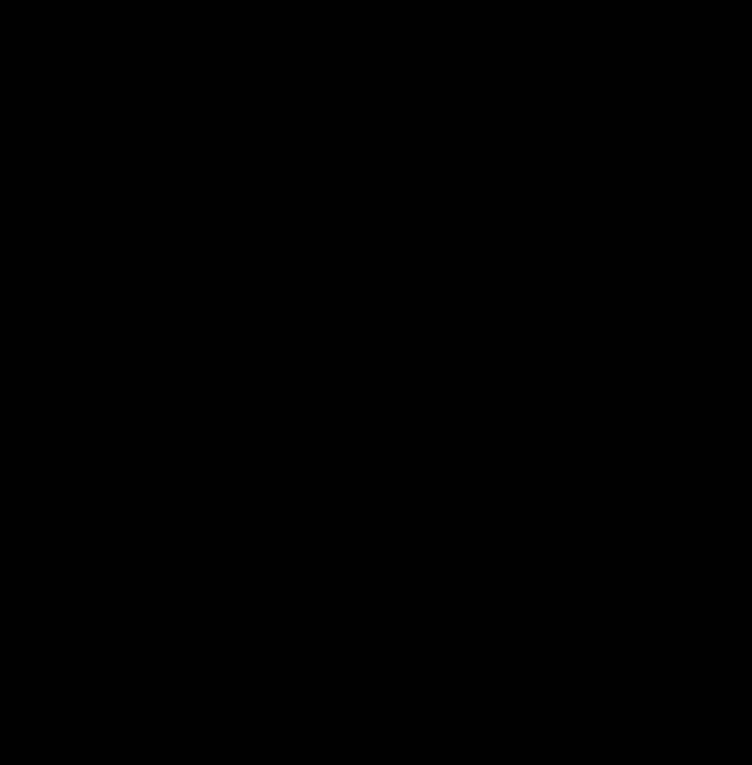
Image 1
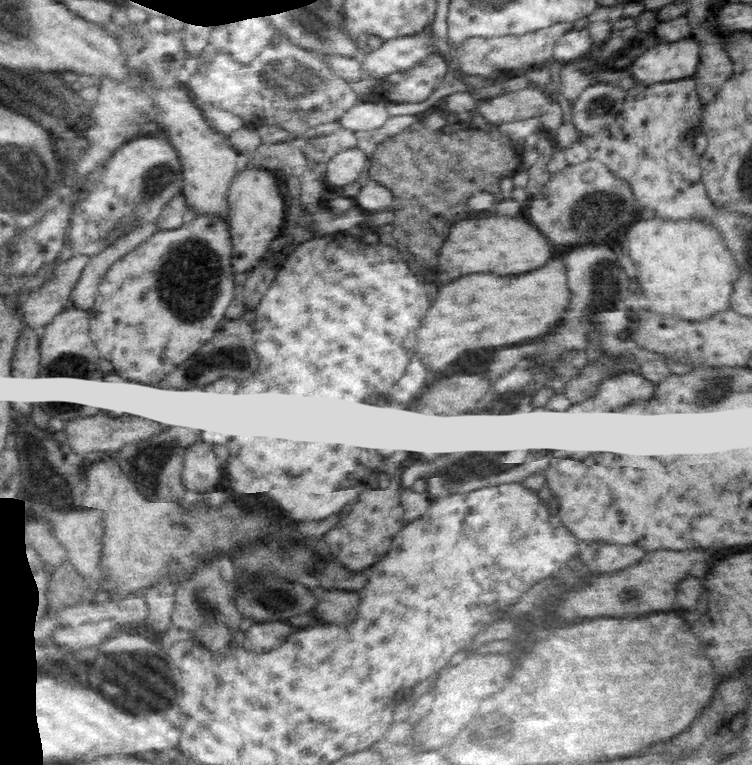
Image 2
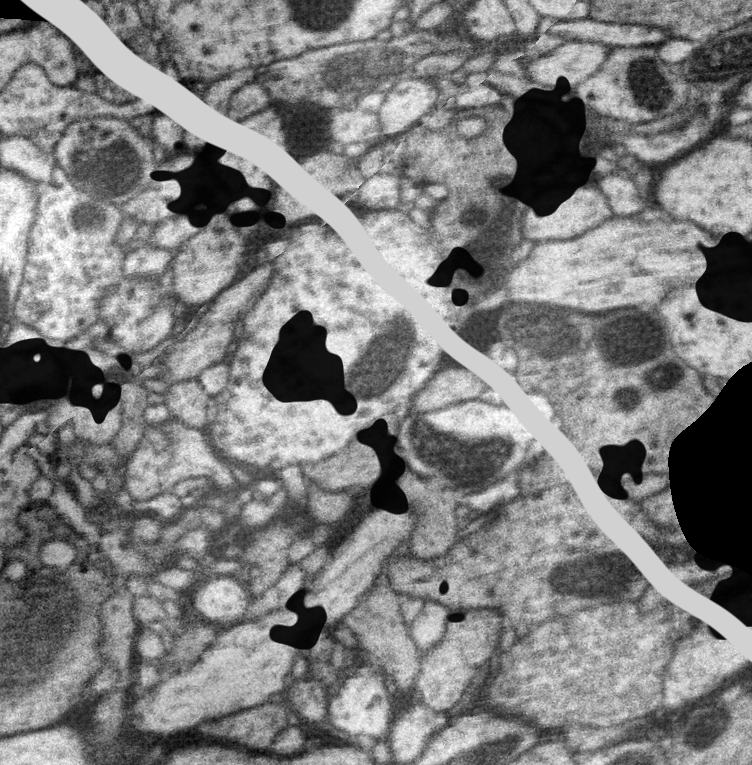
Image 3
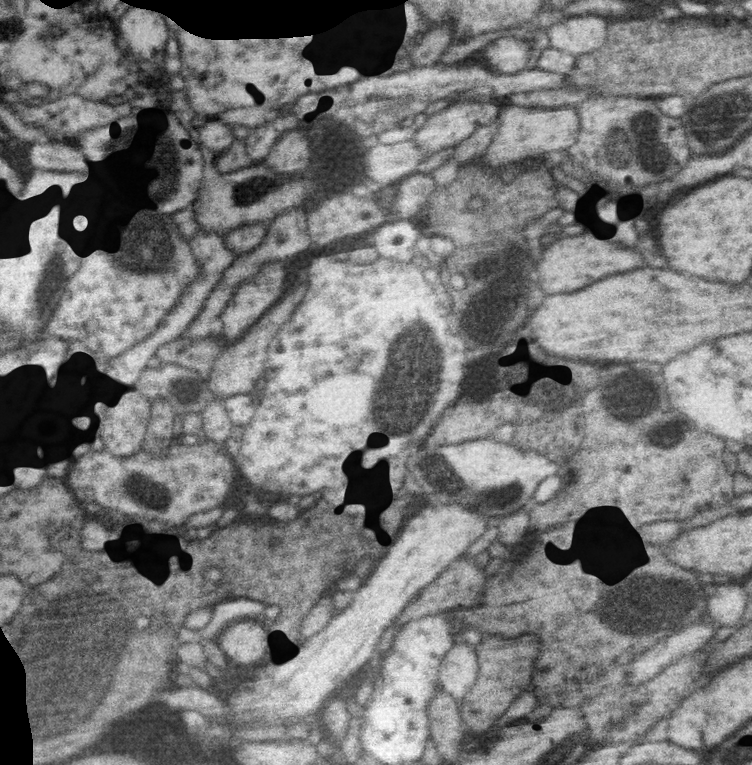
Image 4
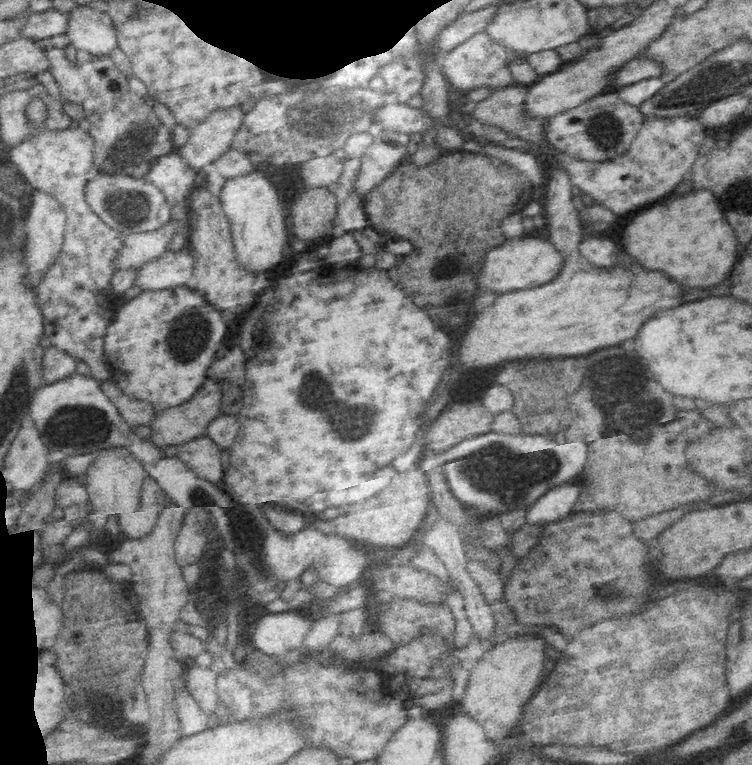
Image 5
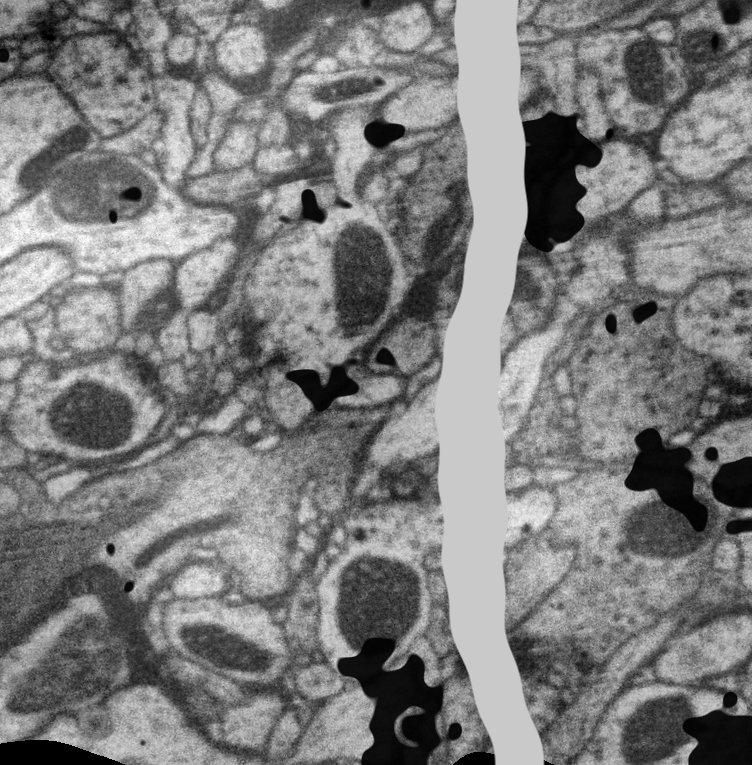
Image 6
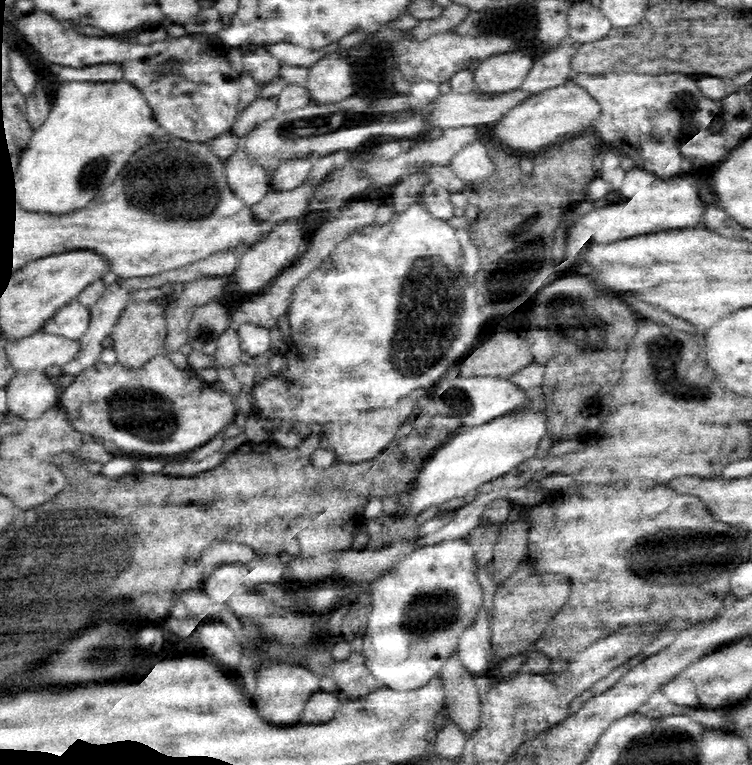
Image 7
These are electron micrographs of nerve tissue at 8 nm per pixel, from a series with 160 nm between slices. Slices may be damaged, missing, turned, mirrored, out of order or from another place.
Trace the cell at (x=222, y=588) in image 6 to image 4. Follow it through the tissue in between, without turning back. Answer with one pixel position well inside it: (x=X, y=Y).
(x=246, y=643)

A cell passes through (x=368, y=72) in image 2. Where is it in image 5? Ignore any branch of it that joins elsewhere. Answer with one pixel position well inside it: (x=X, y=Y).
(x=197, y=50)

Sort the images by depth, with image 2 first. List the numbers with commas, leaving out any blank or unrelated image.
2, 5, 3, 4, 7, 6

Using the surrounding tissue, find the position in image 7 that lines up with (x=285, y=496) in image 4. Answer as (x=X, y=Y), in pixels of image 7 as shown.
(x=289, y=436)

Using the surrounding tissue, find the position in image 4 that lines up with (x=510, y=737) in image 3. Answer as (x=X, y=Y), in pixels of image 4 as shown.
(x=539, y=762)

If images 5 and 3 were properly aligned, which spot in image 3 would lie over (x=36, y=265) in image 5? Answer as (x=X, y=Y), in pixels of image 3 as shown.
(x=14, y=223)

